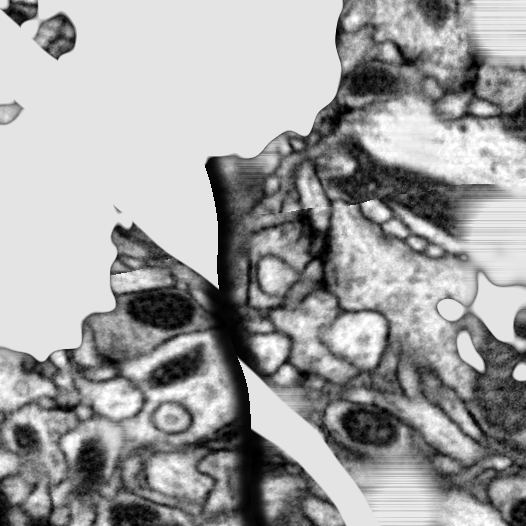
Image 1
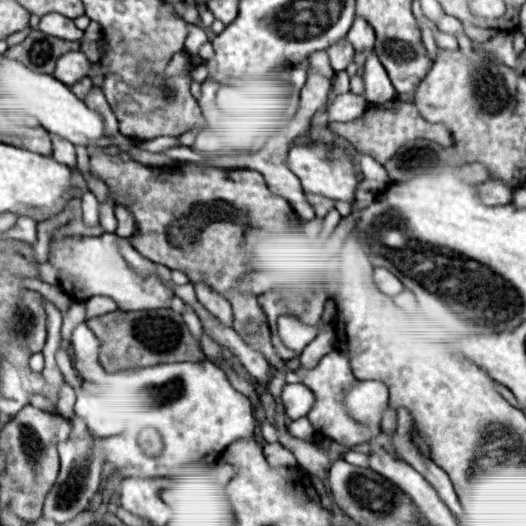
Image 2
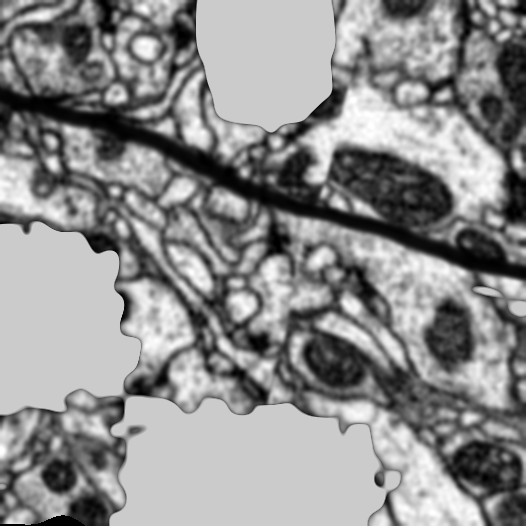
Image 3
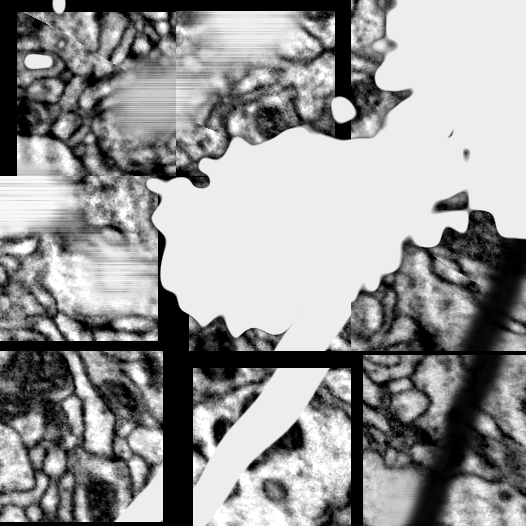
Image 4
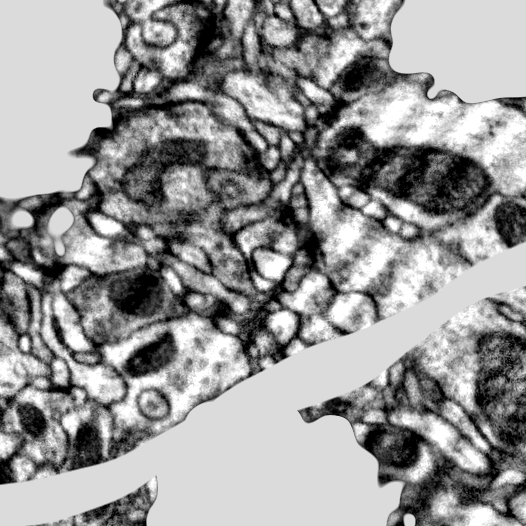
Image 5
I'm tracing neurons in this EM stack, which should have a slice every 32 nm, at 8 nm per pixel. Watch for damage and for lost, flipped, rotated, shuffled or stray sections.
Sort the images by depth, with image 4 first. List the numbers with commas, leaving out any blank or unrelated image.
4, 3, 2, 5, 1

